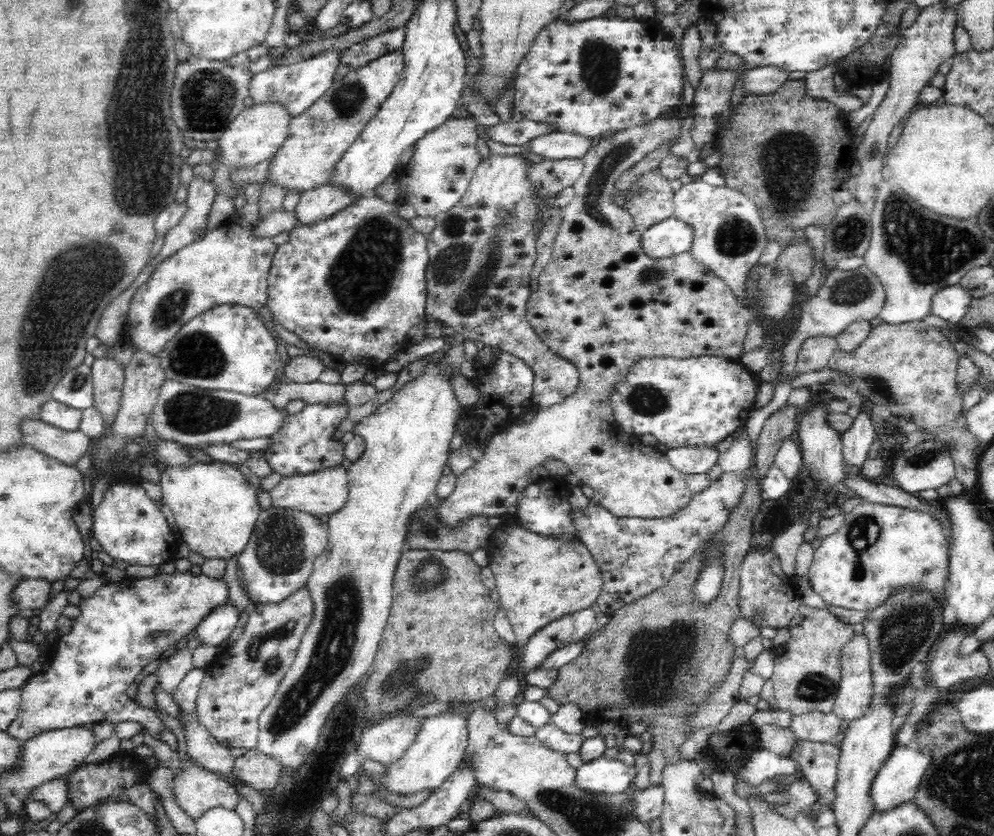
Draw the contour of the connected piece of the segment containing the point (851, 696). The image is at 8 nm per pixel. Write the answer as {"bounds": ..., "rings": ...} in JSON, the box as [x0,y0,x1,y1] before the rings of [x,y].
{"bounds":[833,634,872,720],"rings":[[[858,634],[842,652],[842,681],[833,704],[833,712],[840,720],[860,720],[872,704],[872,669],[870,642],[865,634]]]}

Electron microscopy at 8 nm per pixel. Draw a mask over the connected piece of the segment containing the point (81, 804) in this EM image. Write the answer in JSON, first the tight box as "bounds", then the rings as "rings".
{"bounds":[60,751,150,814],"rings":[[[120,751],[110,759],[104,761],[94,761],[89,763],[80,763],[65,775],[60,776],[65,780],[65,789],[67,790],[67,802],[77,810],[77,814],[88,810],[90,806],[98,806],[104,799],[118,800],[122,802],[128,800],[126,790],[140,786],[146,783],[146,776],[150,769],[143,766],[143,762],[138,755]]]}

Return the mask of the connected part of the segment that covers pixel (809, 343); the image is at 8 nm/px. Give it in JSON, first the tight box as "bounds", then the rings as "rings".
{"bounds":[795,334,836,373],"rings":[[[819,334],[805,338],[797,354],[795,371],[803,373],[828,367],[828,362],[836,350],[836,337]]]}

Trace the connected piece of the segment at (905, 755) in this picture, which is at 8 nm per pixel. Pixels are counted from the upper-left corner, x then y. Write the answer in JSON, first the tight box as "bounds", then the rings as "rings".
{"bounds":[870,746,931,813],"rings":[[[896,746],[870,786],[874,812],[880,813],[914,799],[931,758],[931,754],[918,748]]]}

